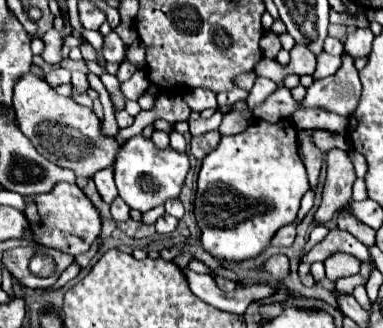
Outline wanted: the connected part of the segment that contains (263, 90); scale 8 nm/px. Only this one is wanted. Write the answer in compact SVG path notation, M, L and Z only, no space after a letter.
M256 78L256 84L254 84L254 88L250 90L250 96L252 96L252 98L248 98L248 100L246 100L248 110L254 110L254 106L262 104L262 102L266 100L264 96L270 96L274 90L276 90L276 84L274 84L272 80Z

